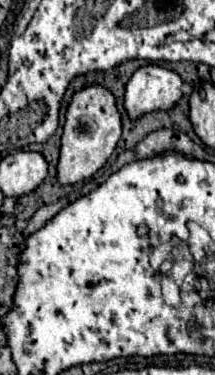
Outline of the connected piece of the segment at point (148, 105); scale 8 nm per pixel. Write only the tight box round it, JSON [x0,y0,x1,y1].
[124,64,182,118]

